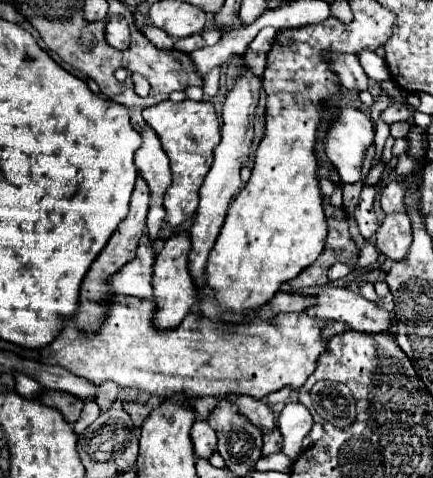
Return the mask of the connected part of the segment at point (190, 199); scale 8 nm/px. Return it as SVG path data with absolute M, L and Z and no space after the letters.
M165 100L143 110L143 120L157 132L165 154L169 156L173 182L165 192L165 222L171 228L179 228L193 218L199 204L199 188L213 162L213 150L221 140L219 118L211 102L183 100L179 104Z

